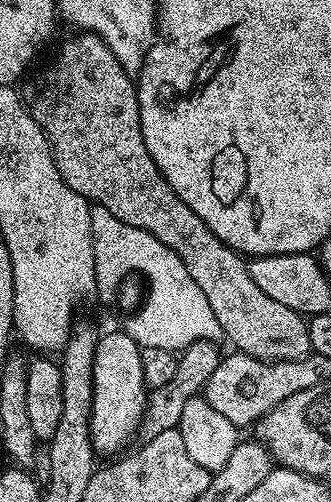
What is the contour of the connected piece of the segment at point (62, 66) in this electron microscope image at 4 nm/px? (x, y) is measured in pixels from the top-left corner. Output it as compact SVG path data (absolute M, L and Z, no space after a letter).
M80 31L75 35L79 36L65 41L60 46L59 57L48 66L47 73L43 76L43 81L40 84L33 85L31 93L25 96L27 110L33 118L33 122L37 122L37 126L41 126L45 138L51 144L51 153L63 181L78 196L84 196L92 205L98 206L100 204L115 219L115 222L128 224L137 230L153 234L153 238L157 238L157 242L165 242L165 246L169 246L169 250L173 250L173 254L177 254L177 258L181 258L181 262L185 262L185 270L189 270L193 282L197 282L198 288L205 293L205 298L209 298L209 306L213 309L213 314L217 314L217 322L221 322L221 330L223 331L226 343L231 343L230 347L232 349L249 354L258 360L270 360L272 362L277 360L299 360L302 356L308 355L311 352L311 347L309 346L307 320L300 313L289 310L289 306L281 306L281 302L269 298L269 294L265 294L260 290L257 282L253 282L253 278L249 278L247 260L240 253L233 251L229 246L225 246L225 242L221 242L221 238L217 238L217 234L213 234L213 230L209 230L209 226L205 226L205 222L201 222L201 218L197 218L197 214L193 214L193 210L189 210L189 206L185 206L185 202L181 202L181 198L173 190L173 186L169 186L169 182L165 182L161 170L157 170L157 162L153 162L153 158L149 154L149 146L145 146L145 138L141 134L139 90L132 75L127 73L121 64L117 62L117 58L113 58L113 50L109 50L109 46L100 36L96 36L94 32L84 31Z

